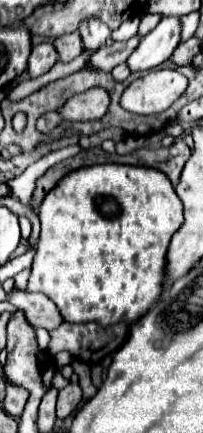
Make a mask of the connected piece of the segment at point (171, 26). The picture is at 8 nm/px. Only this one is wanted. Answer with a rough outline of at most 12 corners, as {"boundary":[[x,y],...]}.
{"boundary":[[164,17],[128,59],[132,71],[164,63],[180,43],[180,19]]}

